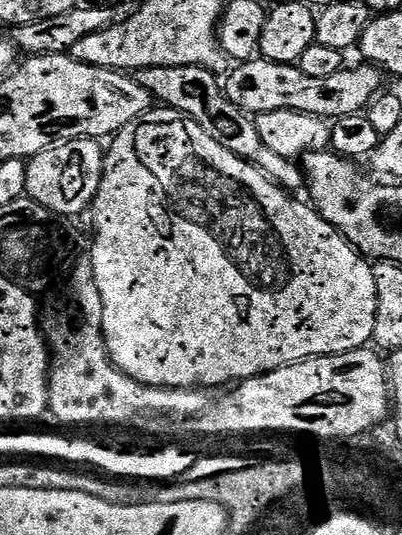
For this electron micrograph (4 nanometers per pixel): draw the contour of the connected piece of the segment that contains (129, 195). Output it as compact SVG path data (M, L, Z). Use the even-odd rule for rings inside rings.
M159 106L147 112L115 133L110 144L103 161L103 181L93 205L95 228L99 233L95 236L95 249L91 252L91 266L95 270L94 291L103 305L103 339L107 342L107 352L126 376L148 384L150 388L204 390L215 388L218 384L234 385L318 356L340 356L366 348L374 341L379 294L372 261L356 252L310 203L307 205L294 200L291 197L294 195L276 184L262 168L243 156L233 154L233 150L224 146L218 135L212 134L192 116L173 108Z

